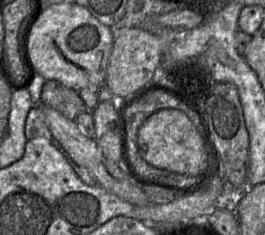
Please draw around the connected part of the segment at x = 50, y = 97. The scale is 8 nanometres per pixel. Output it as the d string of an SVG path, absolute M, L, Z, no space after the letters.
M47 80L41 91L40 104L53 108L68 119L88 111L79 93L55 80Z

